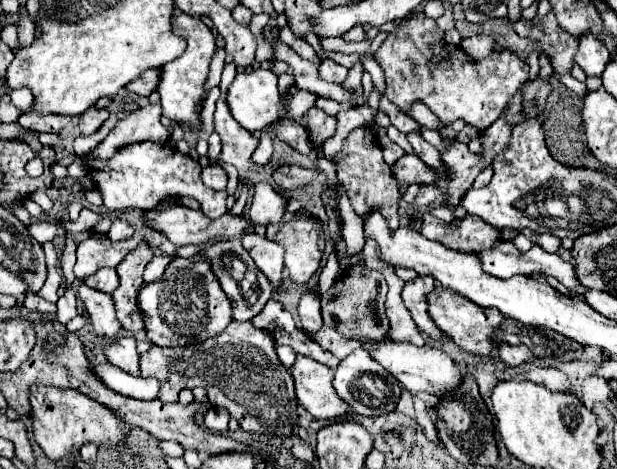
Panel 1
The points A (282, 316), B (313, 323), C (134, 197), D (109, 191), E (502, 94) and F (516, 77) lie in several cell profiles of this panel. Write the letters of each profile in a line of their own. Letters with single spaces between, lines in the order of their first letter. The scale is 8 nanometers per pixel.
A
B
C D
E F

